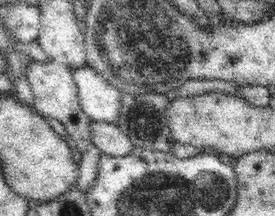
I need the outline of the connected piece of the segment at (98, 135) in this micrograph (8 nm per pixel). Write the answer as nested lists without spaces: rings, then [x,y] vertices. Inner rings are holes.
[[[93,121],[90,126],[90,137],[101,155],[127,156],[135,147],[130,138],[123,134],[115,123]]]

